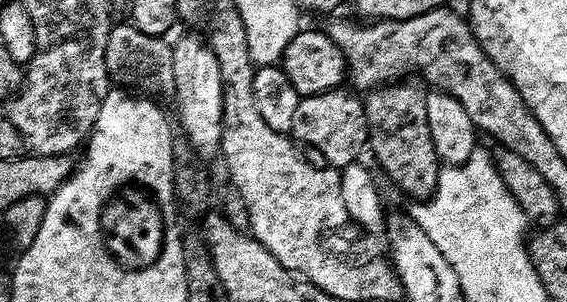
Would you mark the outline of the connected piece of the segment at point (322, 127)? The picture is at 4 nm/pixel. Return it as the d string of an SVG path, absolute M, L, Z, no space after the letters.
M342 87L334 88L321 94L302 97L297 106L297 114L293 117L290 135L300 145L308 144L316 148L324 156L330 167L343 169L350 163L358 161L362 152L368 147L367 119L363 109L363 101L354 91L343 92Z

